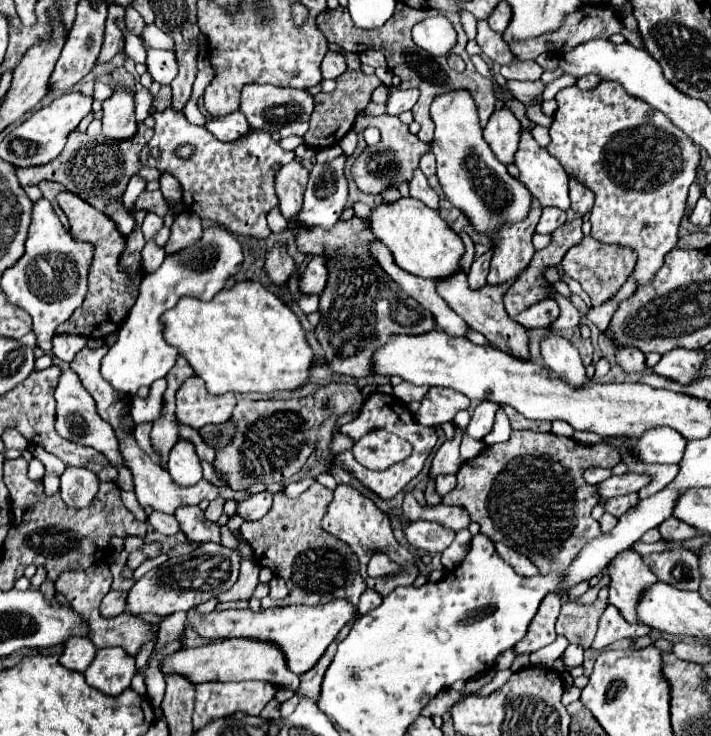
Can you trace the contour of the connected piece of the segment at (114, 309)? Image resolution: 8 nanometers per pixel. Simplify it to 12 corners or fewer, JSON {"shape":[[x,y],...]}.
{"shape":[[77,195],[57,201],[71,235],[95,247],[87,299],[55,333],[119,331],[139,279],[119,265],[125,237]]}

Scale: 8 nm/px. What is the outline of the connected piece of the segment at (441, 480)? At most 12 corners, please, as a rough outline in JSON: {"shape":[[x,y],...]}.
{"shape":[[439,475],[435,479],[437,493],[447,495],[455,487],[455,475]]}

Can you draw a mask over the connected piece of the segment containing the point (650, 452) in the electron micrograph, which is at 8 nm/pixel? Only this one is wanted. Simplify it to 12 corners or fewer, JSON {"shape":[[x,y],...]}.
{"shape":[[653,427],[629,443],[641,463],[679,463],[687,441]]}

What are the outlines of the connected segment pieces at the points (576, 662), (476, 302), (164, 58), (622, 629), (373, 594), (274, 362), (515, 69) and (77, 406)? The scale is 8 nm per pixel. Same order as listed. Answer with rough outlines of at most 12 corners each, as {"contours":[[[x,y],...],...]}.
{"contours":[[[569,645],[563,653],[563,669],[583,665],[583,649]],[[467,275],[437,293],[499,351],[529,361],[527,331],[503,295],[515,279],[471,291]],[[147,49],[147,69],[159,85],[177,75],[171,51]],[[609,605],[599,619],[593,649],[617,639],[643,637],[647,625],[631,625]],[[371,589],[361,595],[357,613],[365,615],[379,607],[381,595]],[[259,281],[181,297],[165,339],[211,395],[295,391],[315,361]],[[537,61],[501,67],[505,79],[537,81],[543,67]],[[75,371],[55,389],[59,437],[123,465],[113,427]]]}

